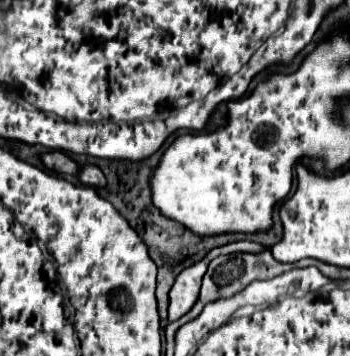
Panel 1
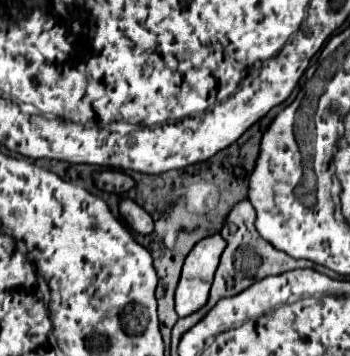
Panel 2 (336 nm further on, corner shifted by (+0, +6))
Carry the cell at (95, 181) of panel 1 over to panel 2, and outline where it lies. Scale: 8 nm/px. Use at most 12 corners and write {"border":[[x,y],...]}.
{"border":[[122,198],[120,218],[140,234],[152,232],[152,216],[134,200]]}

